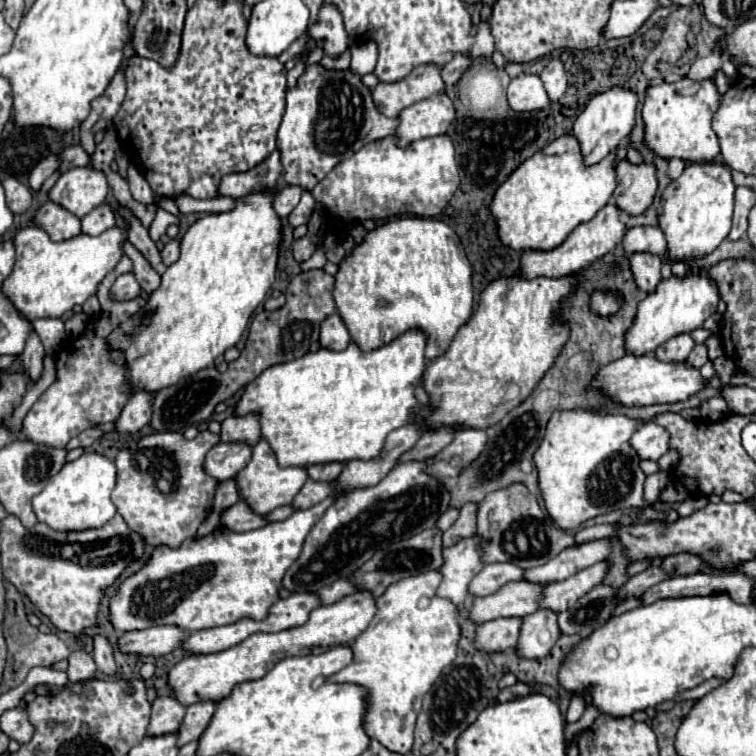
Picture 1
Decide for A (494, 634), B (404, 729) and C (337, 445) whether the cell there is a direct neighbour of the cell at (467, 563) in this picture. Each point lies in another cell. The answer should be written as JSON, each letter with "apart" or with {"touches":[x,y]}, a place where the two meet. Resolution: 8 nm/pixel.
{"A":"apart","B":{"touches":[442,596]},"C":"apart"}

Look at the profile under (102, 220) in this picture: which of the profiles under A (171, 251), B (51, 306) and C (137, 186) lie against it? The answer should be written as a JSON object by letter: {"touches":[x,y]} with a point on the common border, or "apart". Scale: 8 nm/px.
{"A":"apart","B":{"touches":[99,233]},"C":"apart"}

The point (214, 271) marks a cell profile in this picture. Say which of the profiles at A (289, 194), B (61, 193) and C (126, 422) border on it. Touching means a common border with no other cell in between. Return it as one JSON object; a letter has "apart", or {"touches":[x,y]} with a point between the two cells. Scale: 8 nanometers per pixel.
{"A":{"touches":[274,206]},"B":"apart","C":{"touches":[143,388]}}

